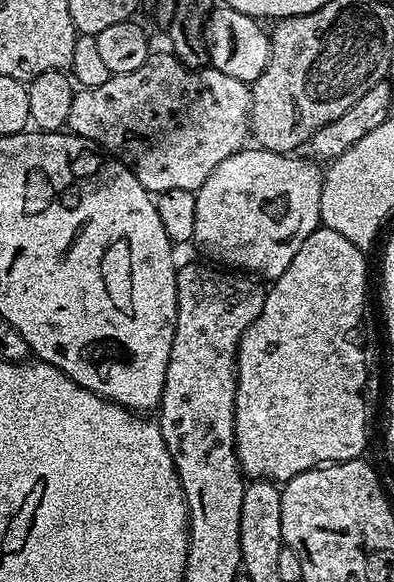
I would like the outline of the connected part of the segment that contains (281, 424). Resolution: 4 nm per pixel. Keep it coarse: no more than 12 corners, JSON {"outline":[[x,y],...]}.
{"outline":[[320,227],[245,331],[235,454],[364,456],[364,250]]}

